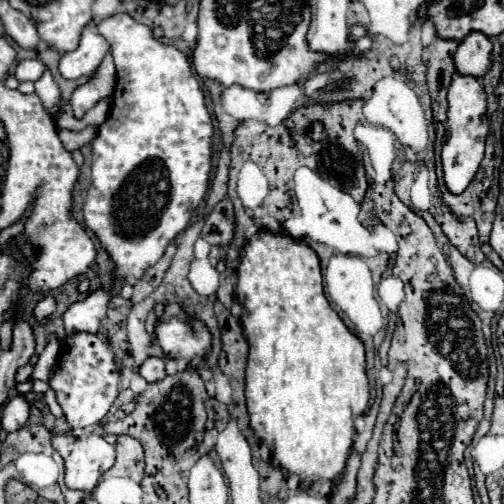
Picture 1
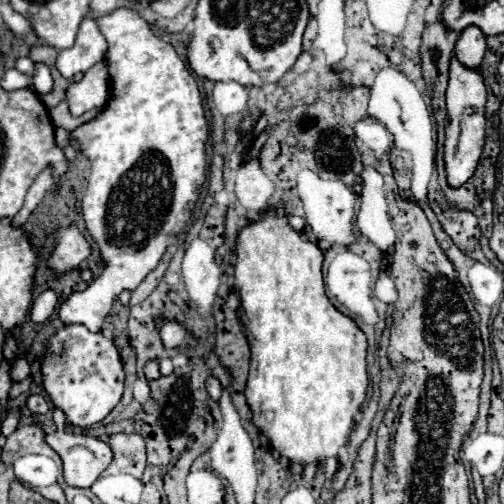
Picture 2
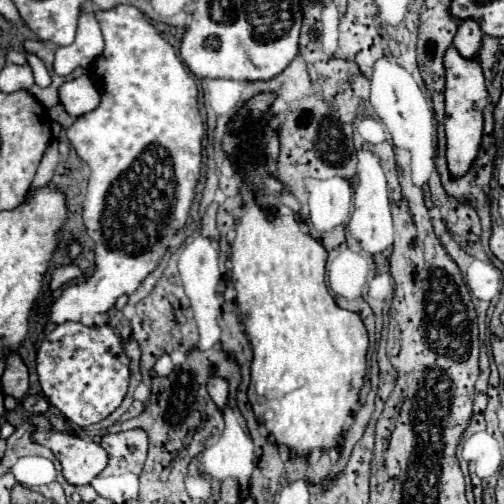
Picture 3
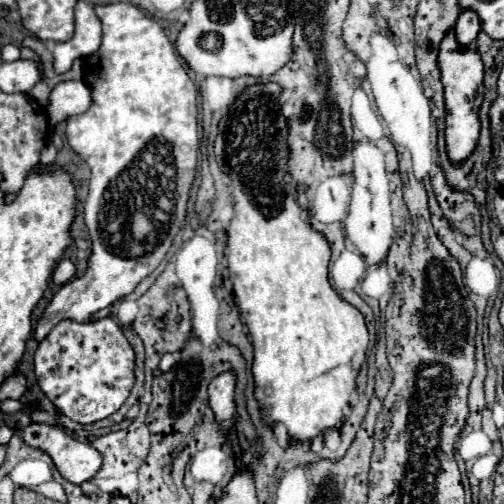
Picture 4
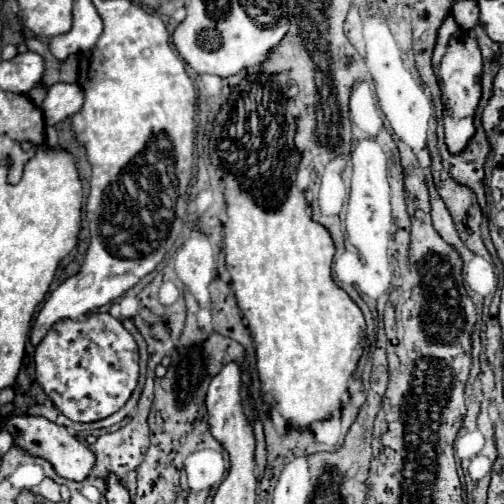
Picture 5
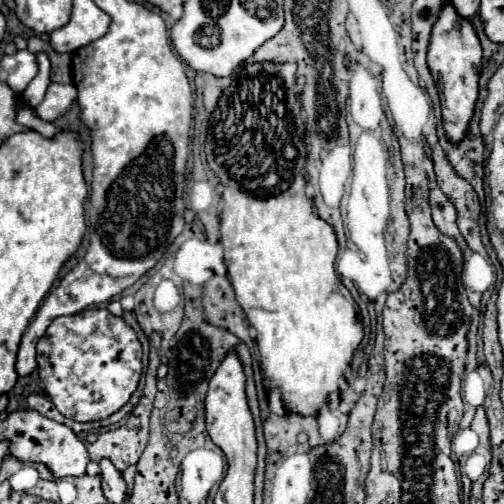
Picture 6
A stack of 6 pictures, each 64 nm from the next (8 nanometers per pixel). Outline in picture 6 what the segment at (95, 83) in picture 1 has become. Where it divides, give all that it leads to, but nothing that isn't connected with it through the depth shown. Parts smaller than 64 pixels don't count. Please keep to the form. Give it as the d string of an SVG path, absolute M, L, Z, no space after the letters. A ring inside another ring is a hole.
M50 84L46 98L36 108L36 114L46 122L54 122L56 118L64 116L72 108L74 102L76 102L74 84Z

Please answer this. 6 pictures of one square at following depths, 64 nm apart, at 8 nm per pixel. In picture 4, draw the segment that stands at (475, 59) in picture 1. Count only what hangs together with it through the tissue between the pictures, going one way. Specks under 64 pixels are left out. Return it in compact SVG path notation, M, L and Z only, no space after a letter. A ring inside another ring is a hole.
M466 10L466 12L460 12L458 16L458 22L456 22L456 40L460 46L468 48L476 42L476 36L480 32L480 22L478 22L478 16L472 12L472 10Z

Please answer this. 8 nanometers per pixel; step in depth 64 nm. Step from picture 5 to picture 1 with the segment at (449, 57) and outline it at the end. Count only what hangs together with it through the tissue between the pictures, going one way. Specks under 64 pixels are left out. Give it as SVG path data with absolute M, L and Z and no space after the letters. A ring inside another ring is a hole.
M458 72L452 78L448 90L448 120L446 120L446 140L442 146L442 170L446 188L452 194L464 192L472 182L472 176L478 172L478 166L484 158L484 142L488 136L488 118L486 118L486 92L480 80L472 76L460 76Z

